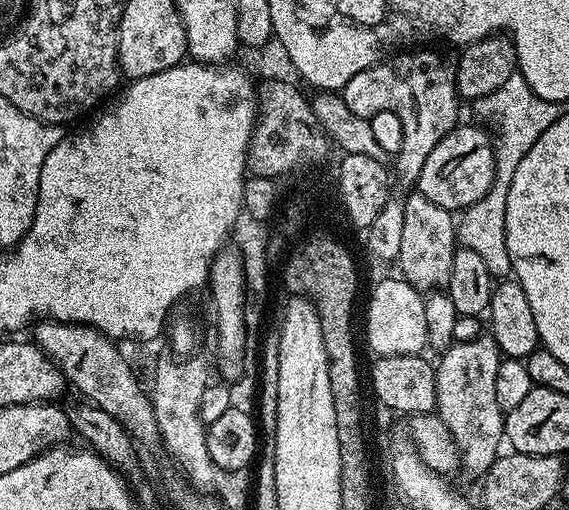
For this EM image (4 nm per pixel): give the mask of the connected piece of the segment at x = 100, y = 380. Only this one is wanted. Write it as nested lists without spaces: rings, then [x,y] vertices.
[[[39,320],[34,323],[33,341],[51,357],[63,372],[63,377],[80,390],[91,405],[109,412],[113,420],[127,427],[131,437],[140,447],[159,446],[161,439],[157,428],[157,416],[153,412],[148,391],[139,383],[129,363],[123,359],[116,343],[100,332],[96,326],[82,326],[76,322],[52,322]]]

